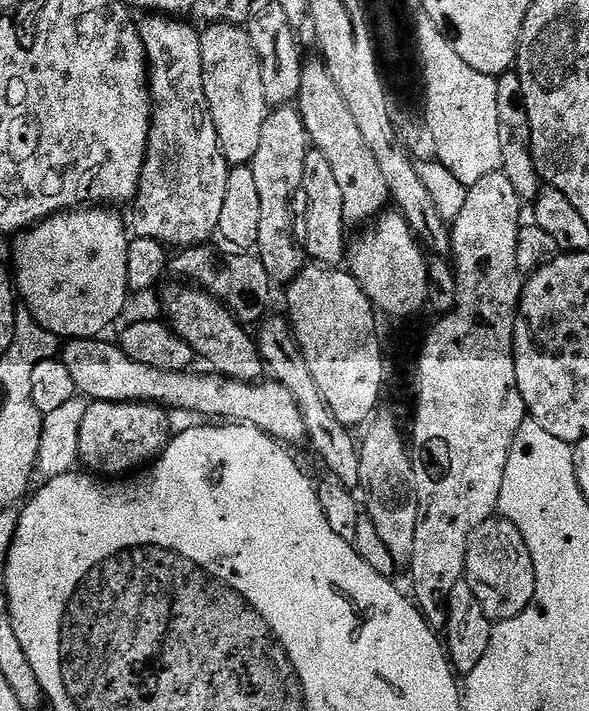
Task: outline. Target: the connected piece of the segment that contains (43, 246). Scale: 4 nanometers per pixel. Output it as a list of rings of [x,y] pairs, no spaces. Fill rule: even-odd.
[[[84,210],[69,215],[65,224],[45,220],[23,237],[17,252],[15,249],[14,260],[16,256],[20,267],[14,272],[19,299],[33,318],[57,338],[103,337],[130,297],[126,278],[130,240],[124,237],[123,222],[112,212]]]

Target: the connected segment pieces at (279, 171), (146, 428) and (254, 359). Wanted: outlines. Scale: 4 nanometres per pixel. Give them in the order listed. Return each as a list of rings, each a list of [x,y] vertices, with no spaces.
[[[276,106],[262,122],[262,138],[258,142],[258,154],[250,165],[258,194],[262,201],[262,219],[258,229],[255,251],[269,281],[290,282],[306,266],[306,254],[301,243],[292,236],[291,200],[297,199],[304,186],[306,154],[310,151],[308,131],[300,117],[299,107]]]
[[[95,401],[94,406],[86,410],[86,418],[82,418],[78,434],[79,463],[100,478],[124,478],[151,465],[163,454],[173,435],[174,428],[168,425],[168,416],[169,413],[159,406]]]
[[[203,291],[184,292],[176,296],[168,304],[168,312],[172,315],[171,327],[180,333],[181,338],[191,346],[193,353],[208,364],[213,373],[230,380],[256,382],[265,375],[266,369],[260,359],[257,341],[248,337],[249,329],[241,324],[223,304]]]

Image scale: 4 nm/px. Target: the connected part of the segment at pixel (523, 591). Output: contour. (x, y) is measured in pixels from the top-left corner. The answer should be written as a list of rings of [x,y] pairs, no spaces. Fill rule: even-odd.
[[[493,518],[482,522],[482,526],[474,530],[468,539],[464,580],[490,621],[509,620],[530,606],[536,589],[534,562],[522,534],[509,520]]]

